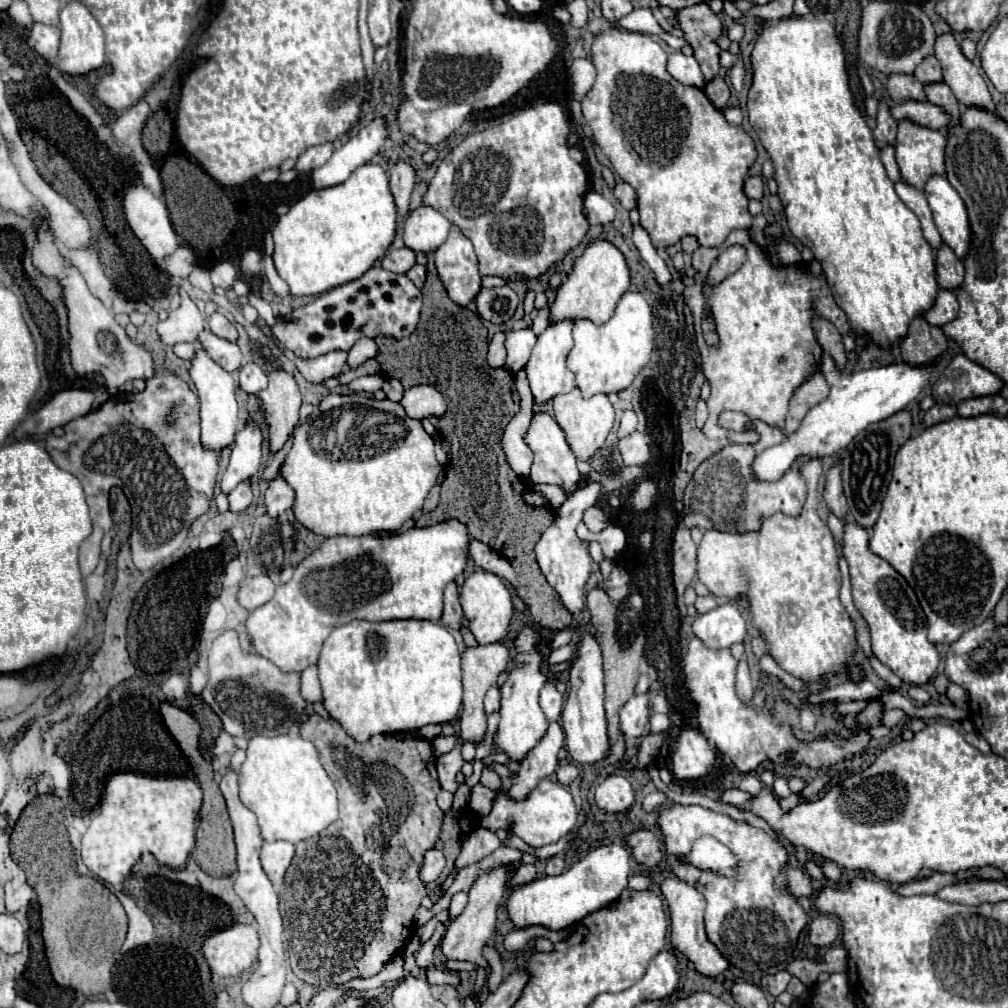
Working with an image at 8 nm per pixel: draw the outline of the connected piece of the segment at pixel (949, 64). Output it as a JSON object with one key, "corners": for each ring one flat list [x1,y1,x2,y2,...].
{"corners":[[953,35,937,37,935,57,943,67,943,81,949,83,953,95,963,107,989,107,989,111,997,111,983,77,977,67,963,57]]}

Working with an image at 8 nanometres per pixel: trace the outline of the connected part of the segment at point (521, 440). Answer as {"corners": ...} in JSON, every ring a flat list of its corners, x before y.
{"corners":[[519,371,515,375,515,385,521,397,521,409,519,413,509,421,501,445,507,455,507,463,519,477,527,477,533,463,533,451,529,451,529,445,525,443,525,431,529,429,531,417,533,417,533,395,529,391,529,383,525,377,525,371]]}

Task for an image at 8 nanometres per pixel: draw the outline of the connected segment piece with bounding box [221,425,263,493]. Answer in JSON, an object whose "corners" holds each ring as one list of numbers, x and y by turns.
{"corners":[[245,425,235,437,229,465,221,477,223,493,229,493,235,485,257,473,261,465,261,451,263,451,263,433,253,425]]}

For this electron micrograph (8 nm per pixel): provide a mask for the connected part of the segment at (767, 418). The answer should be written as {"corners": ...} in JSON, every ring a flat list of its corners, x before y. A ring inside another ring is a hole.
{"corners":[[731,231,719,247,699,247,693,253,693,267,697,267,695,285,683,291,685,303,695,319,697,347,703,359,703,373,711,385,711,397,707,401,709,419,703,427,709,439,727,439,731,443,757,443,757,433,737,435,717,425,717,415,725,409,743,411,753,419,761,419,771,427,783,429,785,413,793,391,809,377,811,371,819,369,821,347,811,329,813,309,833,323,841,323,841,333,851,333,845,313,833,301,833,295,825,283,825,277,813,277,803,267,773,267,765,257,763,249,755,245,749,231],[731,245,747,249,747,261,739,271,723,279,719,285,705,287,707,273,717,261,719,253],[705,315,713,317,719,345,709,347,703,339,701,323]]}

